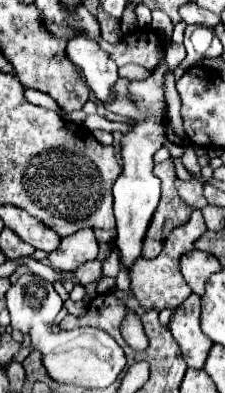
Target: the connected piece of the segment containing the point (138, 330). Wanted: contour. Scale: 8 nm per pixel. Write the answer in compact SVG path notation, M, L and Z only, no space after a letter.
M128 314L124 318L124 322L122 322L122 336L136 350L144 350L146 344L148 344L146 334L144 334L144 328L142 328L142 322L134 314Z

